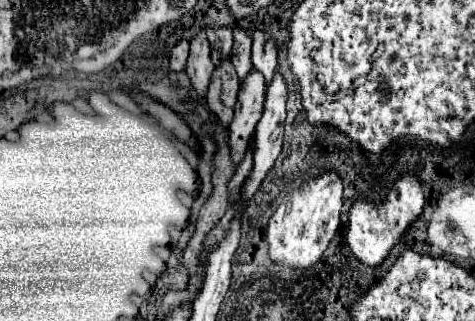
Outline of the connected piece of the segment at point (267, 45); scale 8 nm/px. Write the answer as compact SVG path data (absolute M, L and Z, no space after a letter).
M253 30L253 66L263 72L265 80L271 82L277 66L277 44L269 32Z

